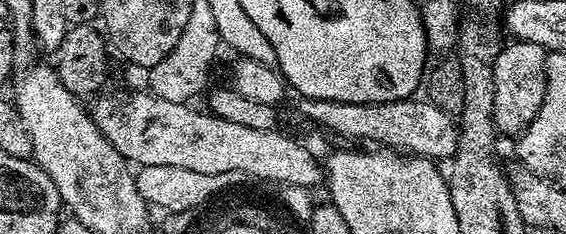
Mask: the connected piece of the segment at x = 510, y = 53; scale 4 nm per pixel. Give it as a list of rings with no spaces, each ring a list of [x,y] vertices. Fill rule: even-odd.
[[[509,41],[504,44],[494,69],[494,125],[503,136],[520,136],[539,113],[545,98],[545,60],[547,52],[538,43]]]

